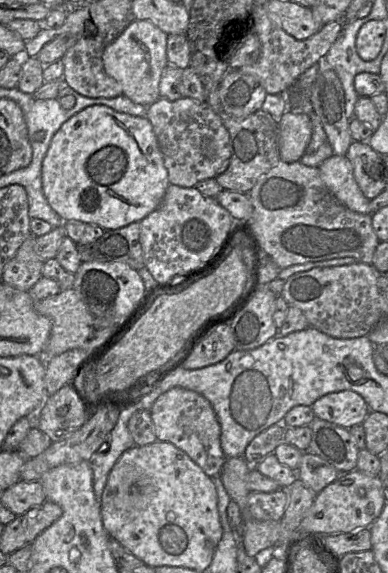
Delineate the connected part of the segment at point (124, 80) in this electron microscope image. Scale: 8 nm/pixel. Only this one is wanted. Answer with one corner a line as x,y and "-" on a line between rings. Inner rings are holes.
133,20
105,49
104,70
122,88
122,95
132,102
149,106
160,98
159,82
167,60
167,34
148,20

